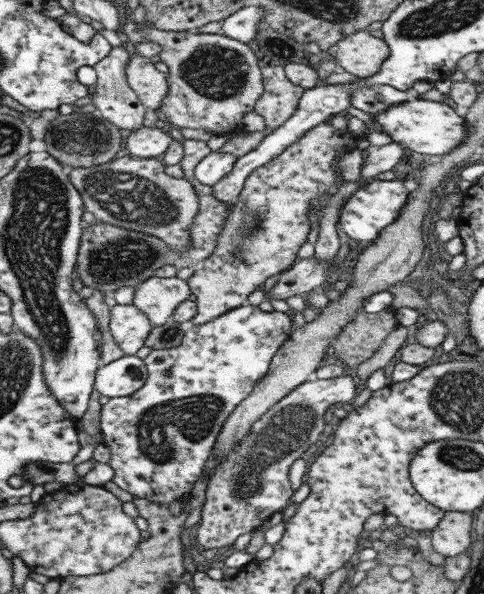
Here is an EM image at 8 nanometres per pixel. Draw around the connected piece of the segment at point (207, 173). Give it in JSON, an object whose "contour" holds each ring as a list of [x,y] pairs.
{"contour":[[[210,152],[193,169],[194,178],[204,186],[212,187],[230,172],[237,158],[227,152]]]}

